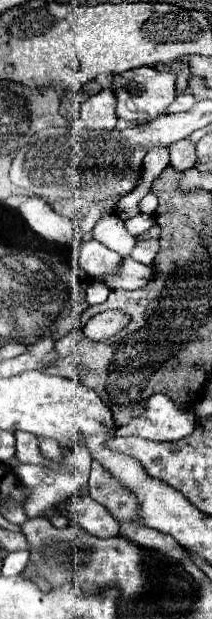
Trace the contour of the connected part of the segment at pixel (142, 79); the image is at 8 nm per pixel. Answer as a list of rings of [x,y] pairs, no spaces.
[[[140,67],[132,69],[132,73],[120,73],[120,77],[112,77],[112,87],[118,97],[118,117],[134,123],[144,123],[158,115],[166,115],[168,107],[176,99],[176,75],[156,71],[154,67]]]

